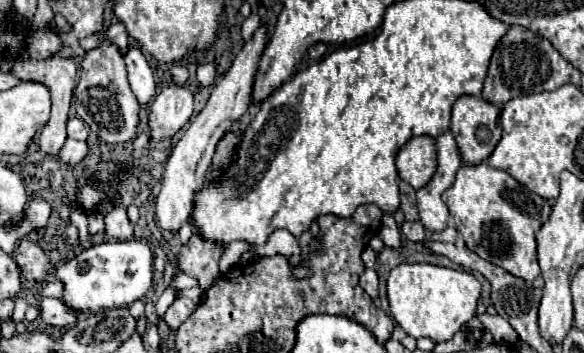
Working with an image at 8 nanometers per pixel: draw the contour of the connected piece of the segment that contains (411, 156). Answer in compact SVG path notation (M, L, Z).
M416 136L396 156L396 168L404 182L408 182L414 190L428 184L432 174L436 172L436 148L434 138Z

